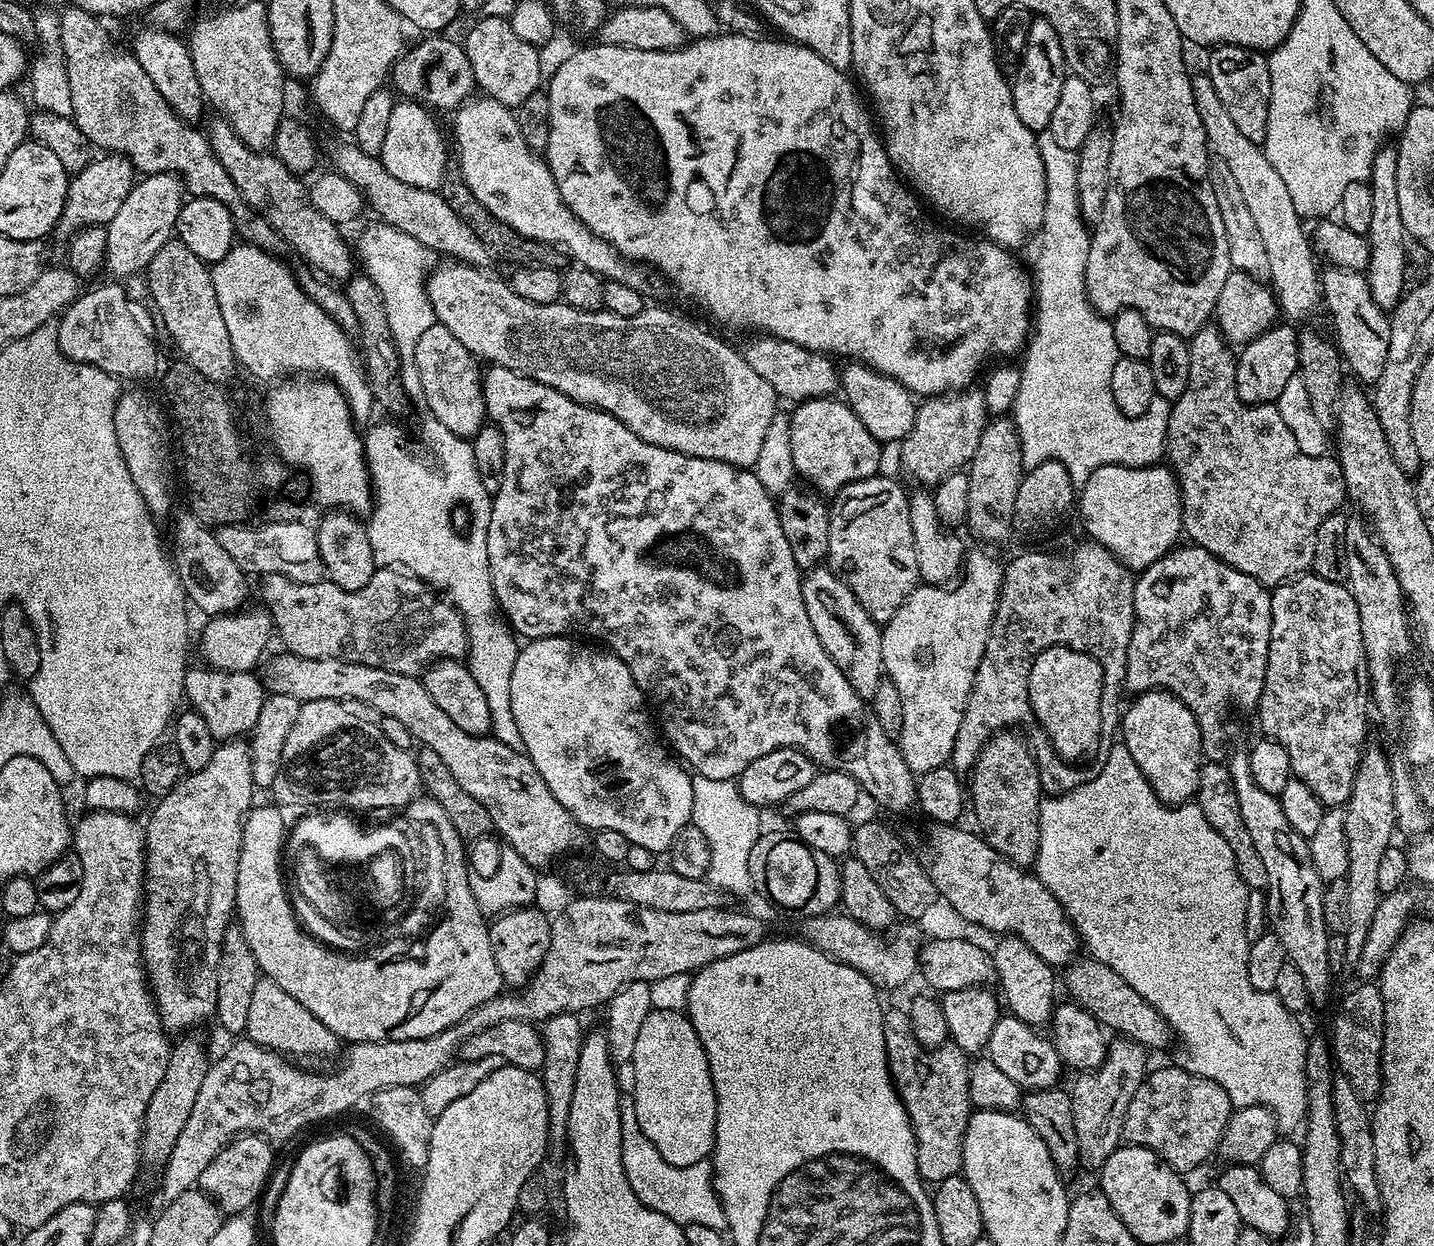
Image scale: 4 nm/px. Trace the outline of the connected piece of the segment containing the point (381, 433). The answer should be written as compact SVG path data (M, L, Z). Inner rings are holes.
M425 420L424 444L432 455L433 464L427 464L420 456L412 456L403 430L396 425L399 423L373 423L373 428L368 433L363 433L364 457L368 463L368 475L372 477L374 493L374 503L367 517L369 520L366 520L370 550L374 550L374 562L377 566L399 566L403 571L424 581L429 588L439 590L448 603L460 611L460 617L468 631L466 663L474 682L478 682L478 687L482 689L486 707L490 709L491 735L510 746L510 750L524 752L522 734L518 730L518 722L514 722L514 710L510 710L510 678L514 675L518 640L511 627L498 615L496 595L490 578L490 558L486 554L486 534L490 526L493 493L482 486L482 474L478 474L478 466L474 462L471 439L446 430L446 426L442 426L437 420ZM456 504L465 504L468 507L468 514L472 518L468 536L459 536L452 525L452 511Z

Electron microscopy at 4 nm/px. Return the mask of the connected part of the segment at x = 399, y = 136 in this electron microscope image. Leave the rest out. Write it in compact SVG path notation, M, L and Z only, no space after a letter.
M397 101L390 114L389 128L386 129L379 158L398 181L418 189L437 191L447 177L446 164L450 154L446 152L442 134L432 116L433 113L419 101Z

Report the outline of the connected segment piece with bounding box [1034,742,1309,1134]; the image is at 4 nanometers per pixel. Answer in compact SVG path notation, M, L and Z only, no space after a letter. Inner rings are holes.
M1116 742L1116 745L1108 752L1108 757L1104 760L1104 765L1099 765L1098 771L1090 782L1078 786L1061 796L1048 796L1040 805L1040 845L1038 846L1038 858L1034 865L1035 875L1045 884L1051 892L1056 895L1058 902L1064 907L1072 924L1082 941L1083 947L1088 948L1087 955L1098 962L1106 962L1110 970L1115 970L1117 974L1122 974L1138 994L1162 1018L1170 1025L1173 1033L1184 1043L1184 1052L1188 1055L1186 1067L1195 1076L1206 1078L1210 1082L1218 1082L1222 1090L1230 1098L1230 1102L1236 1108L1249 1108L1255 1104L1261 1104L1264 1108L1272 1110L1272 1116L1276 1120L1277 1129L1284 1134L1292 1134L1292 1131L1301 1127L1304 1115L1306 1114L1306 1050L1308 1049L1309 1037L1304 1036L1300 1029L1299 1019L1294 1018L1293 1013L1282 1006L1282 1002L1276 997L1275 992L1263 992L1254 990L1250 986L1248 977L1248 945L1250 941L1246 938L1246 902L1248 901L1248 883L1240 877L1234 862L1234 854L1206 822L1206 814L1202 814L1199 804L1189 802L1179 806L1169 806L1164 804L1146 782L1142 770L1130 758L1130 750L1126 750L1123 742Z

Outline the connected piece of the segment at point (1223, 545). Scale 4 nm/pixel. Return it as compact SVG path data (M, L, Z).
M1200 328L1188 340L1188 349L1190 382L1186 382L1186 390L1171 405L1164 435L1166 460L1180 484L1183 535L1189 536L1195 547L1205 548L1234 566L1234 570L1250 574L1250 578L1265 586L1282 584L1307 573L1314 562L1318 526L1330 514L1341 511L1340 503L1346 500L1346 482L1339 459L1328 454L1302 454L1275 404L1242 403L1236 393L1237 353L1219 328Z

